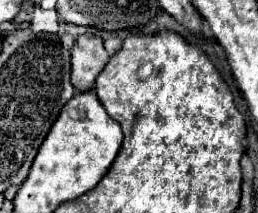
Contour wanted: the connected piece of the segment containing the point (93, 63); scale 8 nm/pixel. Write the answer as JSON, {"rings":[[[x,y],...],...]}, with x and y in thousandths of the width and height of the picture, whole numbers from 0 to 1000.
{"rings":[[[306,169],[275,225],[275,385],[291,423],[360,423],[368,366],[399,338],[415,282],[422,254],[399,225],[391,169]]]}

